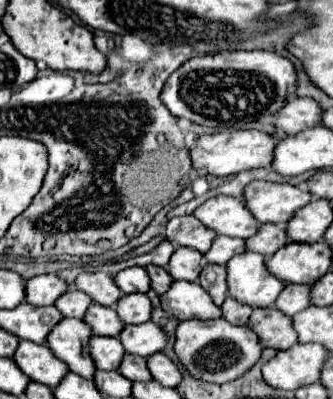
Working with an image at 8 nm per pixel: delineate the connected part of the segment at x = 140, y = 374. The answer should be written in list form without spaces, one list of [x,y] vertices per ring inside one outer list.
[[[126,354],[122,358],[122,364],[118,366],[118,372],[122,376],[126,376],[130,382],[136,382],[136,380],[148,382],[152,378],[148,368],[146,368],[146,360],[142,356],[132,356],[132,354]]]

